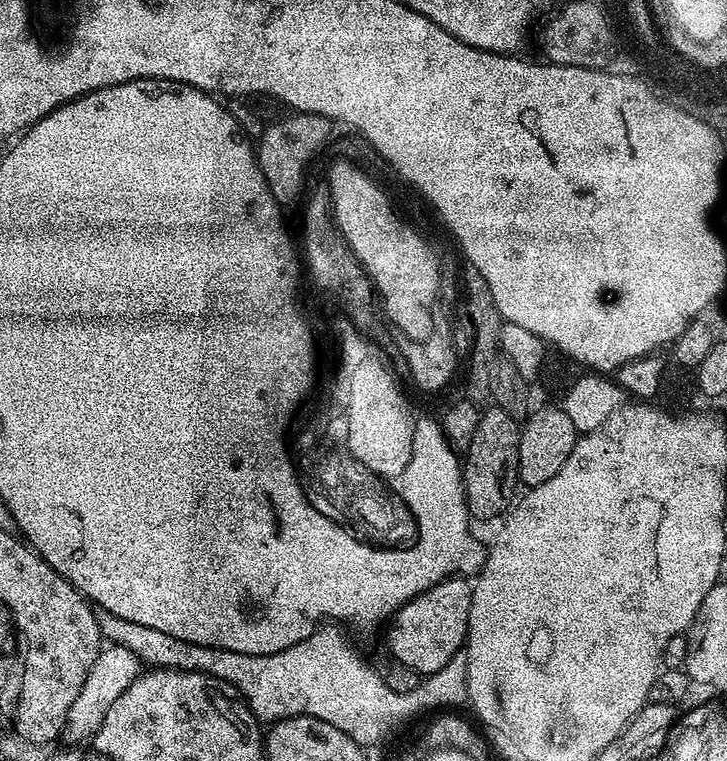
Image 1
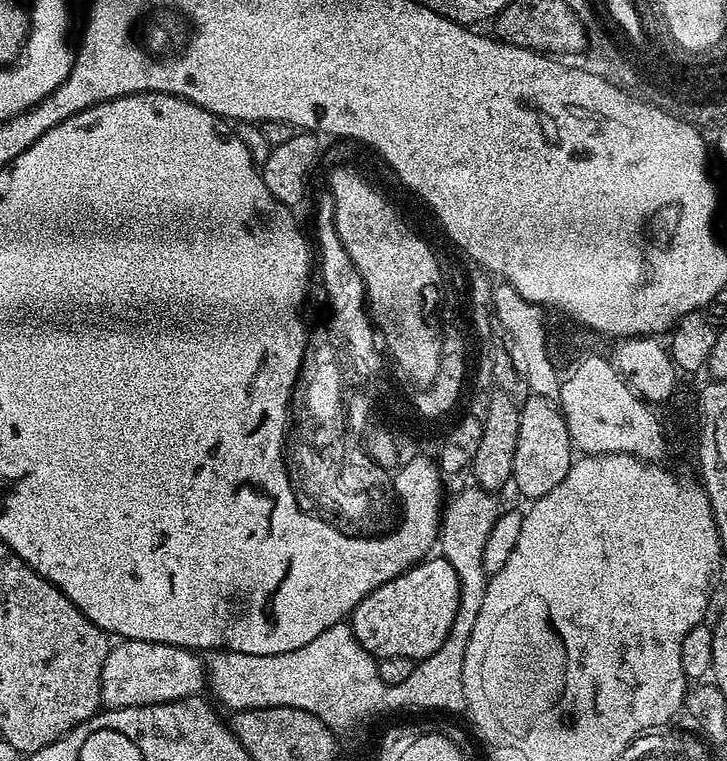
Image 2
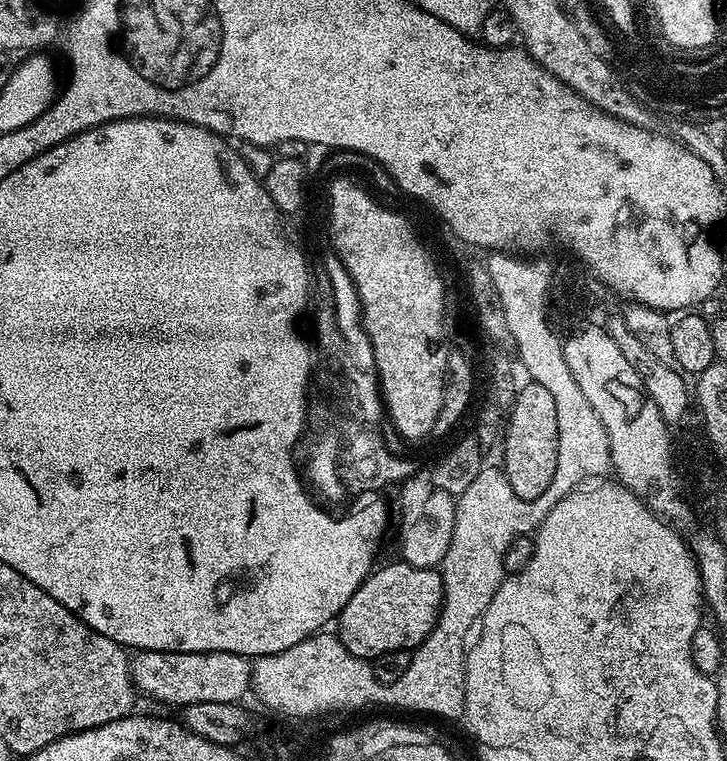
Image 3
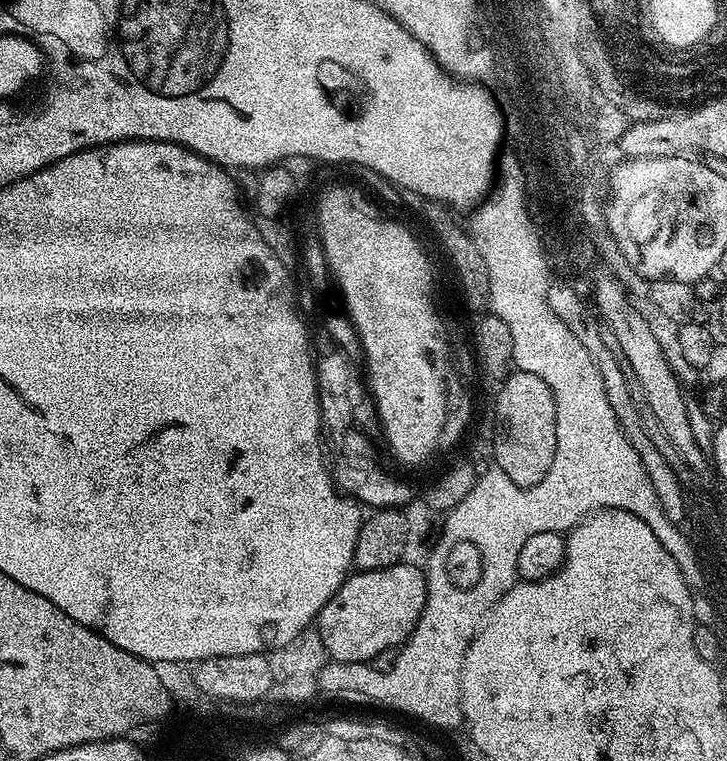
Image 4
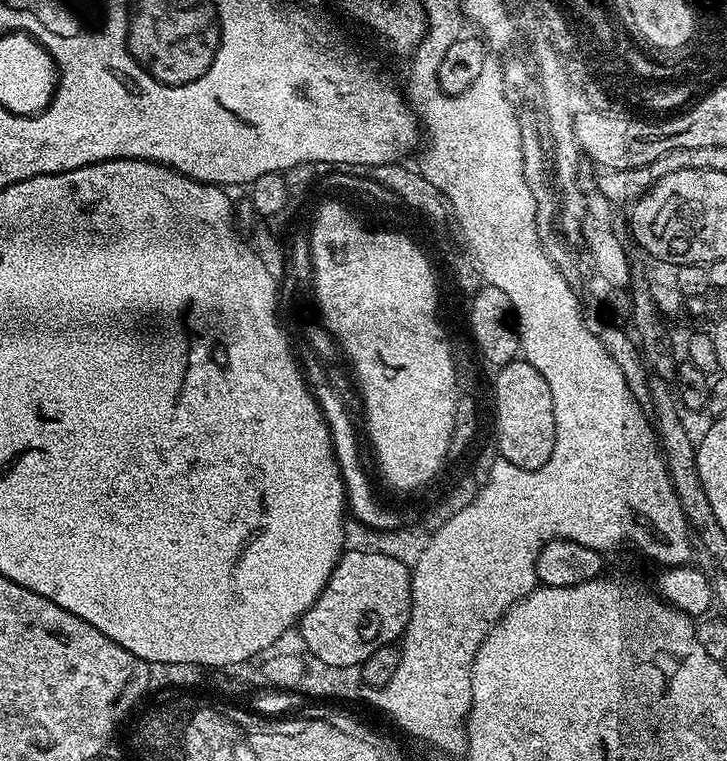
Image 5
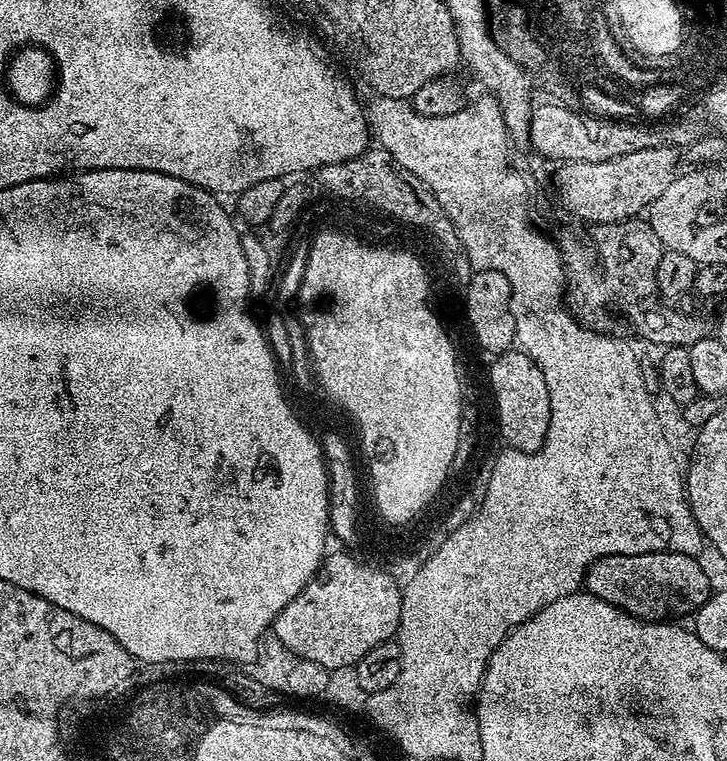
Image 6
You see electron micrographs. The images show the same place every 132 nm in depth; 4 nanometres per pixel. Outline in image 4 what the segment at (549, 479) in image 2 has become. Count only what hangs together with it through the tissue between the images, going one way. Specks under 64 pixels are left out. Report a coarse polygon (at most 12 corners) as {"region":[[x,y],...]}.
{"region":[[509,371],[493,461],[514,486],[546,478],[558,446],[554,394]]}

